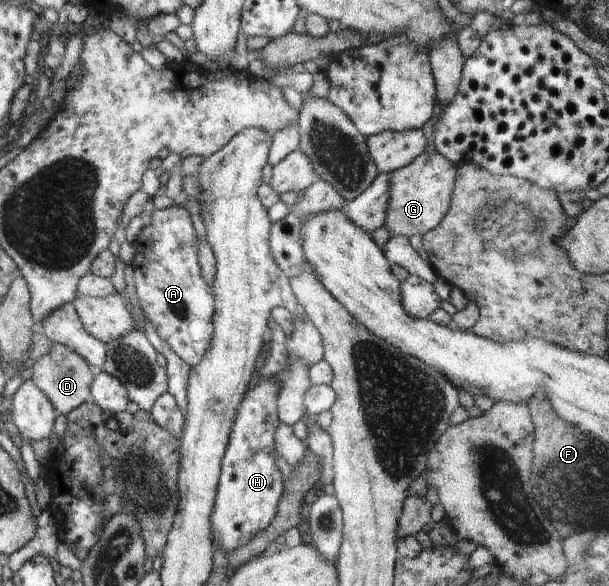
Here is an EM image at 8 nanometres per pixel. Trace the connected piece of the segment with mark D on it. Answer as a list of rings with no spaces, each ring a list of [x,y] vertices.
[[[52,342],[52,344],[51,352],[45,354],[43,358],[35,360],[32,365],[31,380],[39,386],[39,390],[43,390],[43,394],[49,398],[56,412],[66,415],[71,410],[75,410],[81,404],[91,400],[90,386],[95,373],[79,354],[75,354],[73,350],[69,350],[67,346],[62,344],[57,344],[57,342]]]

